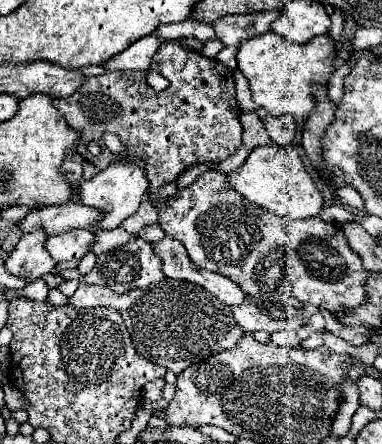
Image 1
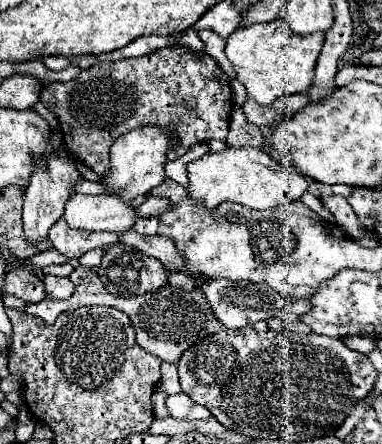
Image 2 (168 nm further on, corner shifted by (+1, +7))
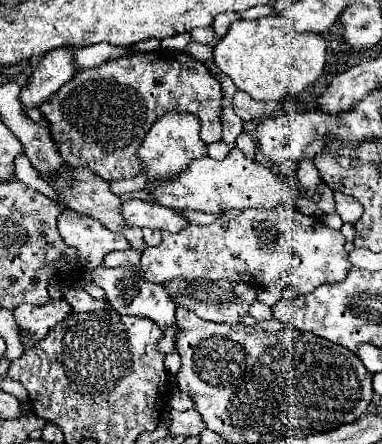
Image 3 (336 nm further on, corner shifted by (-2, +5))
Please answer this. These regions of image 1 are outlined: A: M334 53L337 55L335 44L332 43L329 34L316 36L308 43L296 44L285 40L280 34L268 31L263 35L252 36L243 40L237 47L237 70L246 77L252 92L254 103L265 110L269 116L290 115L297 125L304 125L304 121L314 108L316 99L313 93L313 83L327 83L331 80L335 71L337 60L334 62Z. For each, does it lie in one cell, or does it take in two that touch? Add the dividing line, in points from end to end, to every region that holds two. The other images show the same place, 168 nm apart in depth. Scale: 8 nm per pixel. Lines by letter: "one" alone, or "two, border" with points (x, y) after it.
A: one

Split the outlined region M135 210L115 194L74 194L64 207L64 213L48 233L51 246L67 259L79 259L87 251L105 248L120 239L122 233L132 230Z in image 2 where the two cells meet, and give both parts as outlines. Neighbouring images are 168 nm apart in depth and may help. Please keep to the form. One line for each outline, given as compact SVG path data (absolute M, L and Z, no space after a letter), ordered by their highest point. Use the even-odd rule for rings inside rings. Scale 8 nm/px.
M74 194L62 216L71 229L88 232L122 233L132 230L135 210L115 194Z
M63 218L54 223L48 233L51 246L67 259L79 259L87 251L108 247L115 244L118 239L120 239L119 234L114 232L71 229Z

